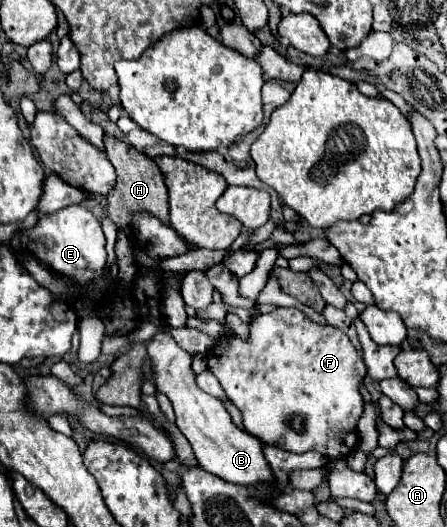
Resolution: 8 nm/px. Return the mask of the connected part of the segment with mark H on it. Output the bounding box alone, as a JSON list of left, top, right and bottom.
[104,135,168,227]

